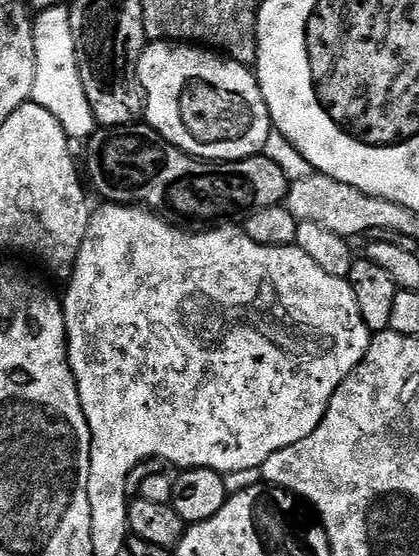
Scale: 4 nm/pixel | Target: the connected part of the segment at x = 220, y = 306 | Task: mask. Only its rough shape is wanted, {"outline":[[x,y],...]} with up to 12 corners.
{"outline":[[103,202],[61,303],[91,523],[262,469],[373,334],[350,279]]}

